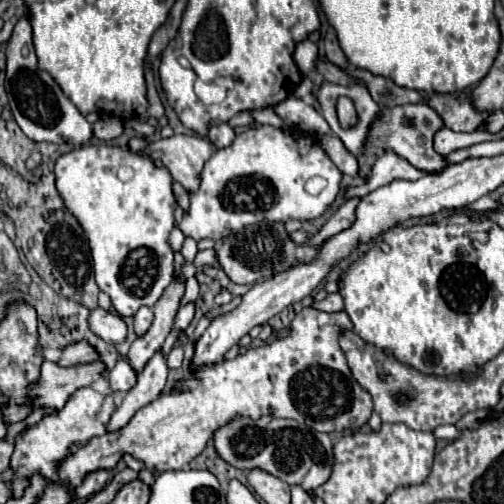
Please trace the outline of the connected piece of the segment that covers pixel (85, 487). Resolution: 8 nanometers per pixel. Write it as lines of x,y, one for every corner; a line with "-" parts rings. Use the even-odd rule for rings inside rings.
96,471
94,475
88,475
82,483
82,487
74,489
74,495
78,495
78,499
88,499
90,495
102,491
106,487
106,483
110,481
112,473
110,471

